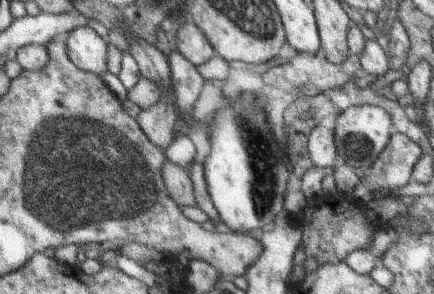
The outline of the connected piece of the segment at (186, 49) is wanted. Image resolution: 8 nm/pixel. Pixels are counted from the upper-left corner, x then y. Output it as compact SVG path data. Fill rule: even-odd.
M184 22L179 25L175 33L175 45L176 51L195 67L214 56L209 40L194 23Z

